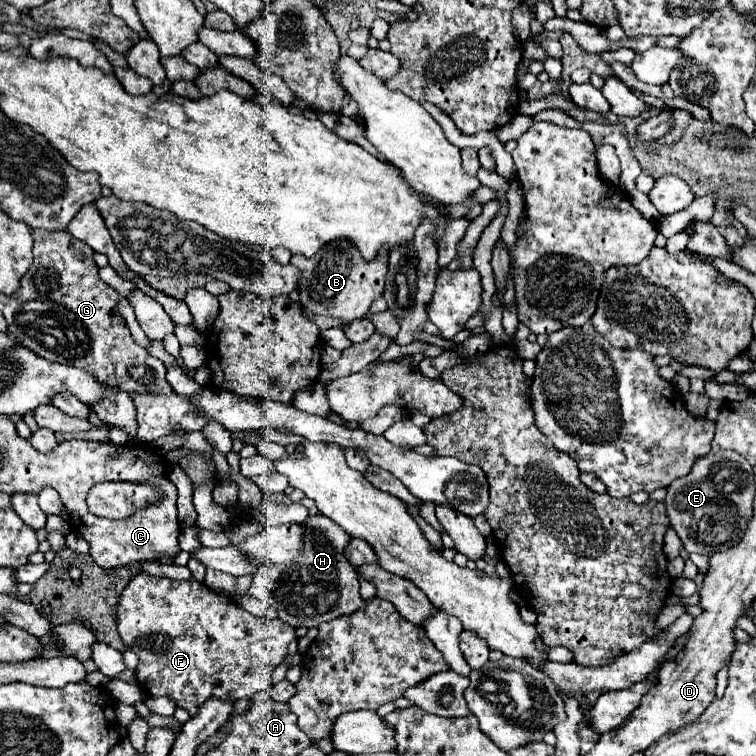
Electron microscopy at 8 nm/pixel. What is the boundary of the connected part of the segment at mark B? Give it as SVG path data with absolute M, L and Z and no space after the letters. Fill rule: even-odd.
M336 239L326 243L314 257L292 255L292 263L298 265L304 275L300 283L300 301L304 313L326 313L328 317L352 323L354 319L362 319L370 311L370 305L384 291L384 277L388 273L388 249L382 247L372 261L364 261L352 241Z

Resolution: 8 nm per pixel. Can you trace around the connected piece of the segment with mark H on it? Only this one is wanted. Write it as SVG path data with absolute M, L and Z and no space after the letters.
M320 513L308 515L302 527L304 527L302 553L290 563L260 567L254 573L254 581L248 589L252 597L274 607L278 619L292 625L294 629L300 625L308 629L318 627L324 621L350 615L364 603L358 593L360 583L356 581L356 571L344 557L344 549L346 543L350 541L350 535L338 523Z

